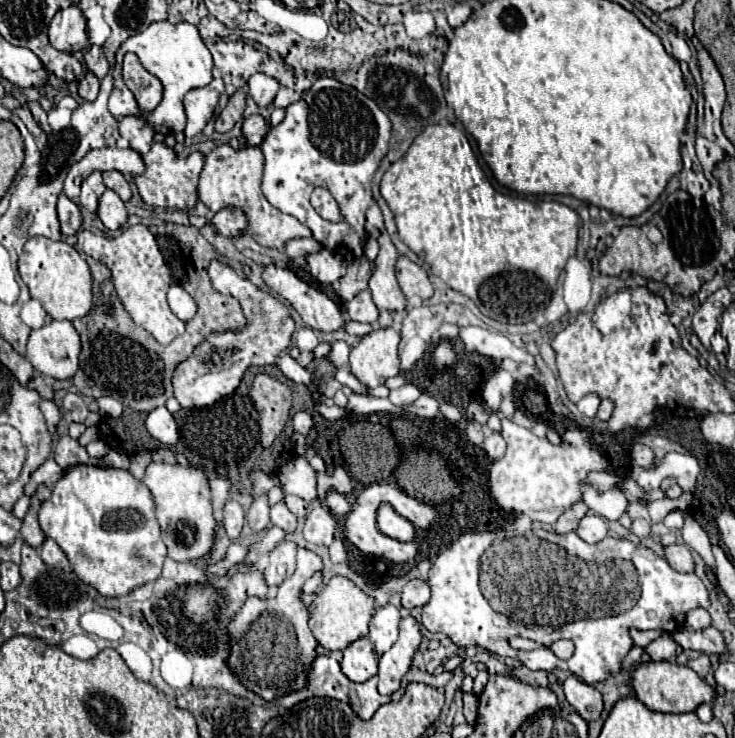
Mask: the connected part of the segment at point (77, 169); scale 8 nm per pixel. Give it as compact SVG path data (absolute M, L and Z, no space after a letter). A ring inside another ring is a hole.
M101 148L101 150L91 150L85 154L77 164L71 166L65 184L63 184L63 194L69 200L79 198L81 182L95 170L119 170L125 176L135 176L145 170L145 164L139 156L139 152L127 148L127 150L117 150L117 148Z

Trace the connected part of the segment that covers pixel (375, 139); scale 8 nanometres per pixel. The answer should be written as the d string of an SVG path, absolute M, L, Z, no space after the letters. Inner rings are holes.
M323 76L323 78L319 78L303 96L301 96L301 100L297 100L295 104L291 104L291 106L287 106L287 114L285 114L285 120L277 126L277 128L271 128L269 130L269 134L265 136L265 140L263 140L263 144L261 144L261 152L263 152L263 156L265 156L265 172L263 172L263 194L265 194L265 198L275 206L275 208L279 208L281 212L285 212L285 214L291 214L291 216L295 216L301 224L305 224L305 226L309 226L311 228L311 232L313 232L313 238L317 240L317 242L321 242L327 250L331 250L331 252L337 252L337 254L341 254L341 256L345 256L347 260L353 260L353 258L359 258L361 254L363 254L363 242L365 242L365 212L367 212L367 208L373 204L373 196L371 196L371 180L373 180L373 174L377 172L377 168L379 168L379 162L381 162L381 158L387 154L387 148L389 148L389 136L391 136L391 120L387 118L387 114L371 100L371 98L367 98L365 94L361 94L361 92L357 92L355 88L351 88L351 86L345 86L345 84L341 84L339 80L335 80L335 78L327 78L327 76ZM315 186L321 186L321 188L327 188L327 190L331 190L331 194L333 194L333 198L337 200L337 204L339 204L339 210L341 210L341 216L343 216L343 220L341 222L329 222L329 220L323 220L323 218L319 218L319 214L313 210L313 206L309 204L309 196L311 196L311 192L313 192L313 188Z

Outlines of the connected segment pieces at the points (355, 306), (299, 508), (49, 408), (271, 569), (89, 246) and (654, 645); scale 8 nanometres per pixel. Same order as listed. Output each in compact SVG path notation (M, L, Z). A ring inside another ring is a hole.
M363 290L359 292L351 302L347 302L347 314L351 320L357 320L357 322L367 322L371 326L379 326L377 320L379 320L379 310L371 298L371 292L369 290Z
M285 492L285 504L287 504L287 508L289 508L299 520L305 518L305 514L307 514L307 504L305 504L301 498L291 496L289 492Z
M41 400L41 412L43 412L45 420L47 420L49 432L55 432L57 424L59 424L59 418L61 418L59 408L57 408L57 406L55 406L51 400Z
M283 540L279 546L275 546L275 550L269 556L269 564L263 570L269 586L279 586L291 576L291 572L295 572L295 554L297 544L291 540Z
M129 226L125 234L117 238L105 238L101 234L77 234L77 238L79 248L87 256L105 262L111 268L117 294L135 324L151 332L159 344L169 344L175 336L185 332L185 322L179 320L167 306L167 290L173 283L171 271L157 248L155 236L149 232L147 226Z
M663 634L657 640L653 640L649 646L645 646L645 652L653 660L671 660L675 656L677 644L673 640L673 634Z

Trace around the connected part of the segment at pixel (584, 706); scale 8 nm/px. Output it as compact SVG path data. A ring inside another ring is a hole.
M571 676L563 682L563 690L565 690L567 702L575 708L575 712L583 720L591 722L591 720L597 720L601 716L603 700L601 700L601 694L593 686L589 686L589 684L581 682L579 678Z

